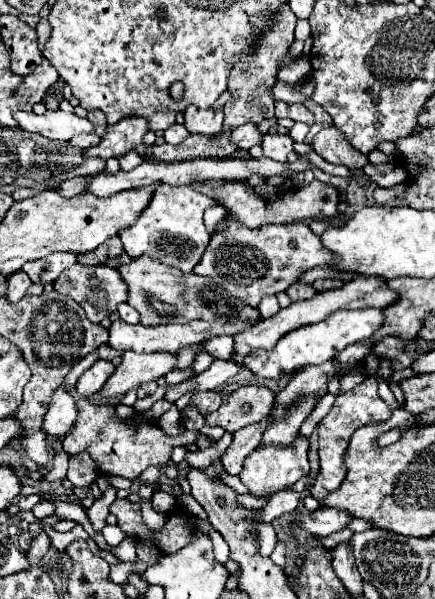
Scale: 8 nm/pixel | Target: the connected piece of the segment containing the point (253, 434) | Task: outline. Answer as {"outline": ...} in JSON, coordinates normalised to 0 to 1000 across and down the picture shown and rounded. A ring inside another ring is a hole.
{"outline":[[[586,706],[582,713],[559,713],[559,716],[540,720],[536,740],[522,746],[517,760],[508,763],[513,776],[522,776],[522,793],[554,790],[563,766],[595,743],[595,726],[605,726],[605,706]]]}

